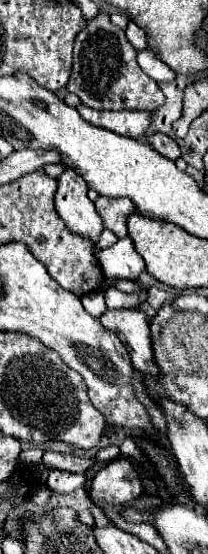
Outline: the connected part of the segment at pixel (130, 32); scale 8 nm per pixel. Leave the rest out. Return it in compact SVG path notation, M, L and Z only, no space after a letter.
M129 22L129 26L127 26L125 32L127 32L127 40L131 42L131 46L133 46L137 52L145 50L145 32L143 32L137 24Z

